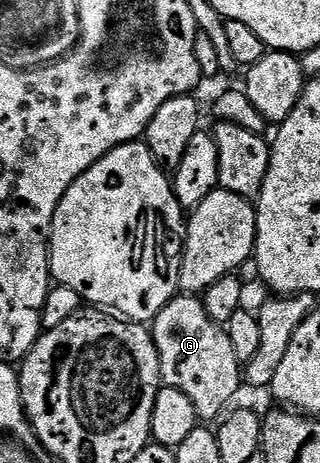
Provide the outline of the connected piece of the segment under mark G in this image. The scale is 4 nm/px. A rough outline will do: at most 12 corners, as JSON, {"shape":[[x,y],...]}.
{"shape":[[177,294],[152,320],[163,386],[219,420],[242,388],[227,330]]}

